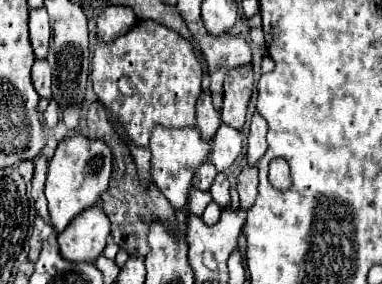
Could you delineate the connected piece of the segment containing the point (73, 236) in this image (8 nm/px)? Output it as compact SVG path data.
M89 207L59 233L59 251L69 261L93 263L103 253L109 233L109 219L101 207Z

